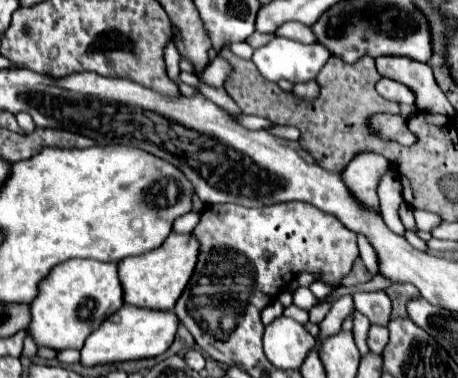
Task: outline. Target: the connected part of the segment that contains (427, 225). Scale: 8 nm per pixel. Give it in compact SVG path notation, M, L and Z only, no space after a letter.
M414 210L414 218L416 218L416 226L418 226L418 230L424 230L424 232L430 232L432 228L436 228L436 226L442 224L440 214L434 214L434 212Z

